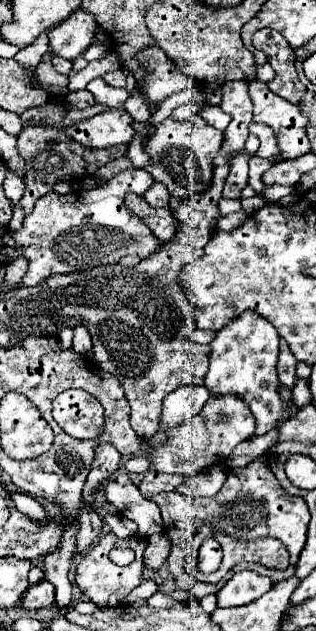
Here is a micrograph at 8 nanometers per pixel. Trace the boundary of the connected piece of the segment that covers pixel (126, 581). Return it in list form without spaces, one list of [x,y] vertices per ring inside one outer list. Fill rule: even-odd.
[[[112,532],[104,534],[100,538],[100,542],[90,550],[86,552],[80,562],[78,562],[78,568],[76,568],[76,584],[78,588],[82,590],[84,596],[88,596],[96,606],[100,608],[110,608],[110,606],[118,606],[118,604],[126,604],[126,596],[140,584],[142,580],[142,554],[148,546],[148,540],[142,538],[142,536],[132,536],[132,538],[116,538]],[[120,546],[126,546],[126,548],[132,548],[136,552],[136,560],[128,566],[116,566],[110,558],[108,558],[108,552],[112,548],[120,548]]]

